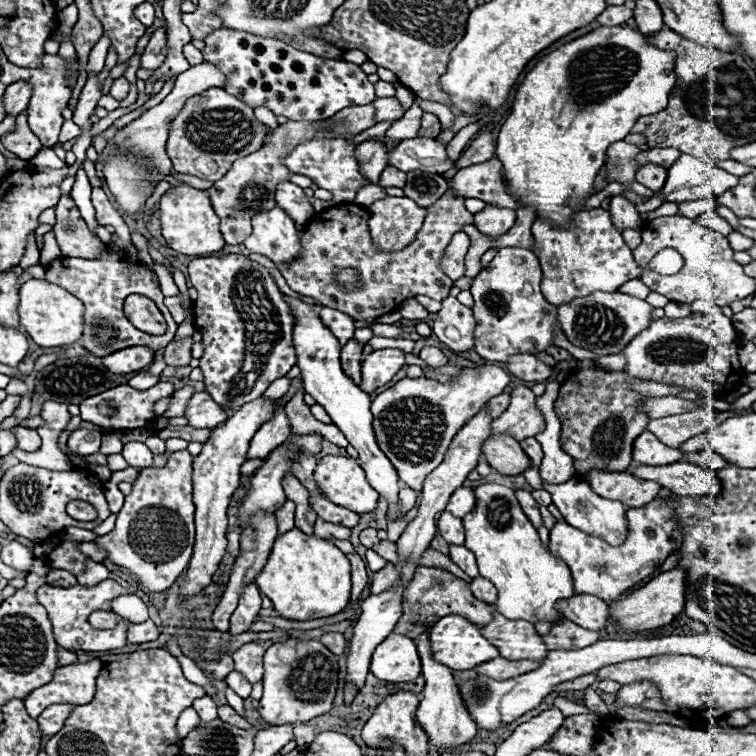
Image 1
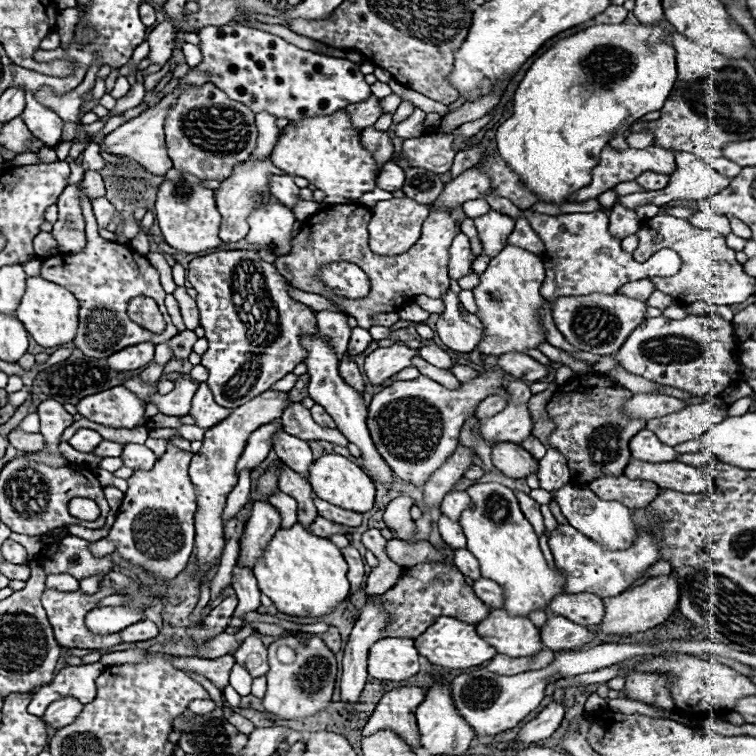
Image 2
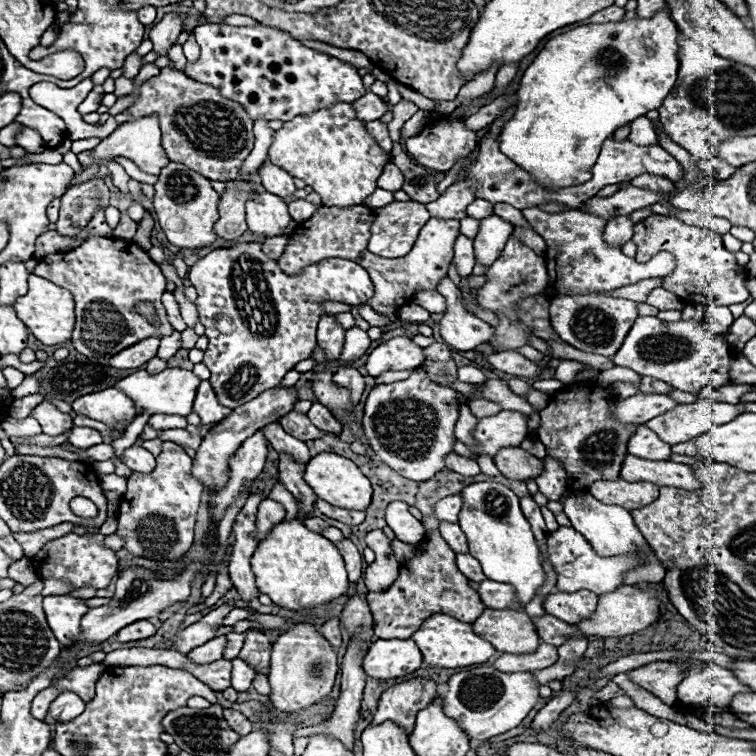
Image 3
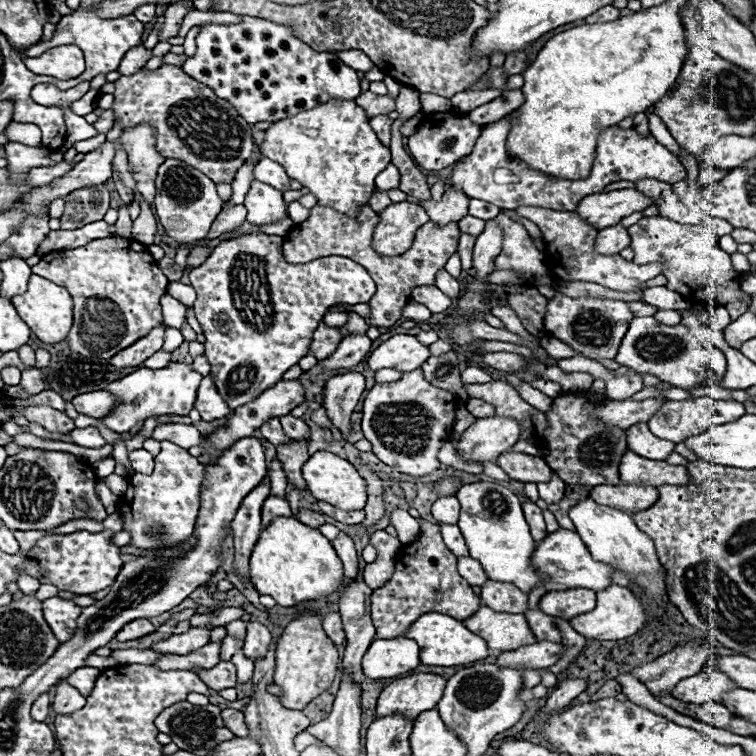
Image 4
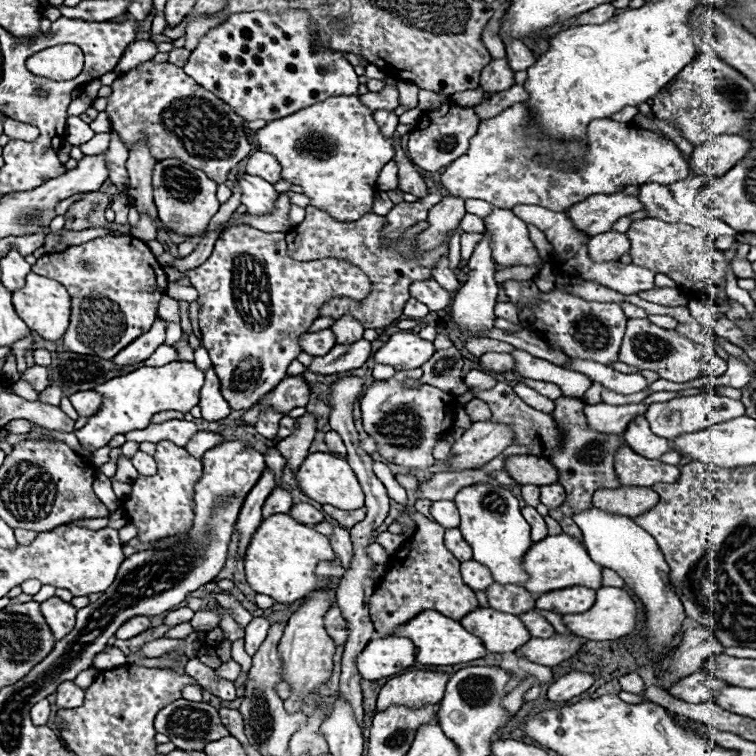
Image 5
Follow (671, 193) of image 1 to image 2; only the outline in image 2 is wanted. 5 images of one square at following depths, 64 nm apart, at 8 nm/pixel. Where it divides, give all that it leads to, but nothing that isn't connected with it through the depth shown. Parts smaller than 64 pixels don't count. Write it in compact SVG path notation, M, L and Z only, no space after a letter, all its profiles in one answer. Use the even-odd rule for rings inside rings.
M674 150L676 154L676 172L674 176L670 178L670 184L664 188L664 190L658 190L658 192L650 192L650 190L644 190L644 192L634 192L634 194L626 194L626 196L618 196L618 204L630 208L630 210L636 210L638 206L646 206L646 204L656 204L656 206L662 206L662 204L668 204L670 200L678 200L678 198L686 198L686 200L700 200L700 198L708 198L712 196L714 192L726 188L726 184L730 184L732 178L726 178L722 174L718 174L714 168L710 168L706 162L694 158L690 152L682 152L682 150Z

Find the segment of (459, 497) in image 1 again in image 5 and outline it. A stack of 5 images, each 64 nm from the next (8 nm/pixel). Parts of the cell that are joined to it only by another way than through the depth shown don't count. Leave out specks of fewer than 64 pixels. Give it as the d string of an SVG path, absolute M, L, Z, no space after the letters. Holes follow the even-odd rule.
M438 500L430 506L430 514L434 516L434 522L438 522L440 526L448 528L458 528L460 524L460 516L456 510L456 504L450 500Z

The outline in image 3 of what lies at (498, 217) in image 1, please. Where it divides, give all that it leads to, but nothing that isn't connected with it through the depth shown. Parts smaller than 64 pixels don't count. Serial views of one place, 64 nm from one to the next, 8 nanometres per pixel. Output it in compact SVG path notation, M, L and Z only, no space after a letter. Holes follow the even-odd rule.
M488 216L486 220L480 220L480 232L474 238L476 264L490 268L490 264L502 254L502 248L506 246L510 232L512 224L498 216Z

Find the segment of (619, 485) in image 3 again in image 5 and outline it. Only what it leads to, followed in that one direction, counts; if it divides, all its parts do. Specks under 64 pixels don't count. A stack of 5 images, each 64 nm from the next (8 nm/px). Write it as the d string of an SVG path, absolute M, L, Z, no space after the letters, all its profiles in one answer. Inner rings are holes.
M614 488L598 490L592 504L604 512L618 516L640 516L658 504L658 494L652 488Z

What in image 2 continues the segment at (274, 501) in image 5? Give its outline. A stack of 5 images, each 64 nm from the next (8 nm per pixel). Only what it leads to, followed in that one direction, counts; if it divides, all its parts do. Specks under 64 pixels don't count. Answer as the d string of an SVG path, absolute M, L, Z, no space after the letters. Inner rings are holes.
M258 502L252 508L252 518L246 526L242 538L242 558L240 564L254 568L256 560L262 558L266 544L272 540L274 532L280 530L282 516L270 502Z

